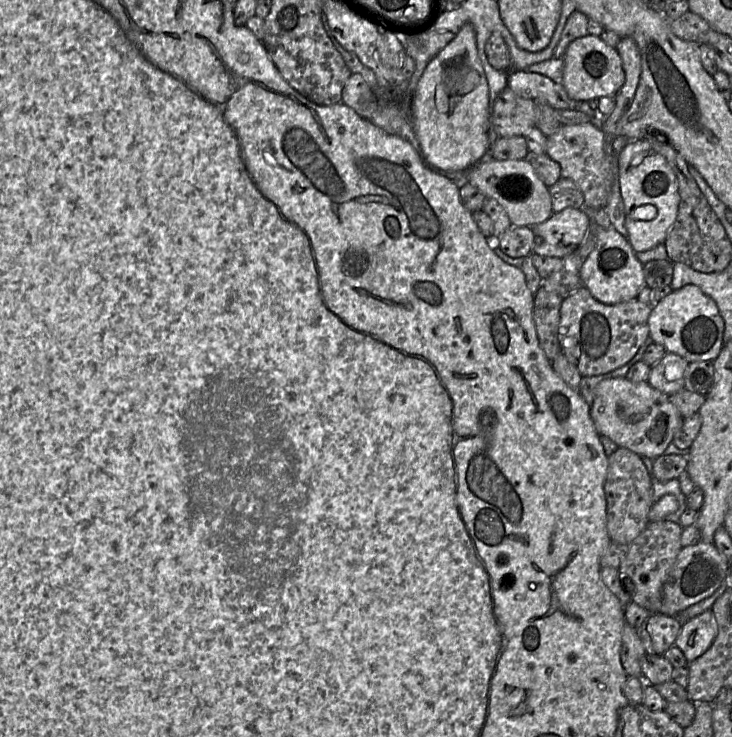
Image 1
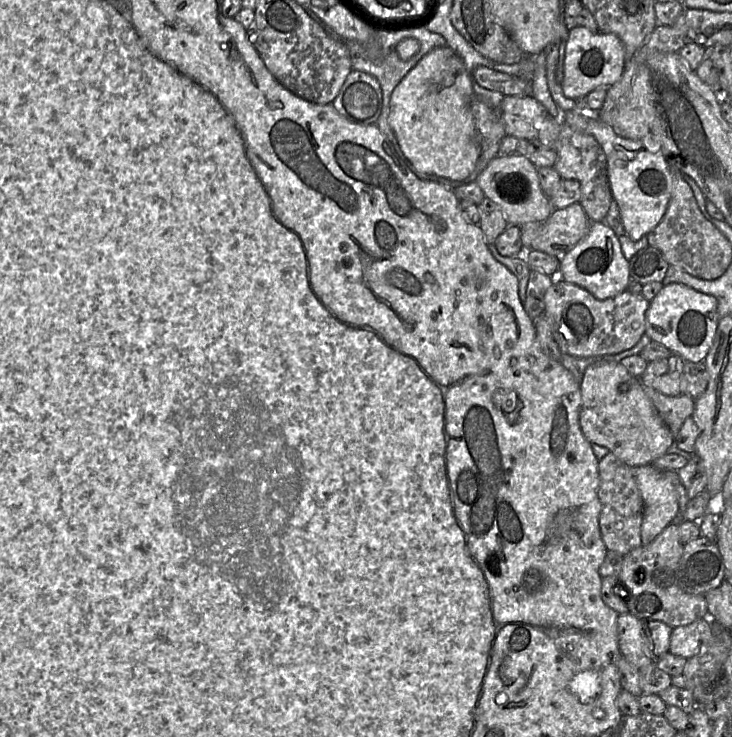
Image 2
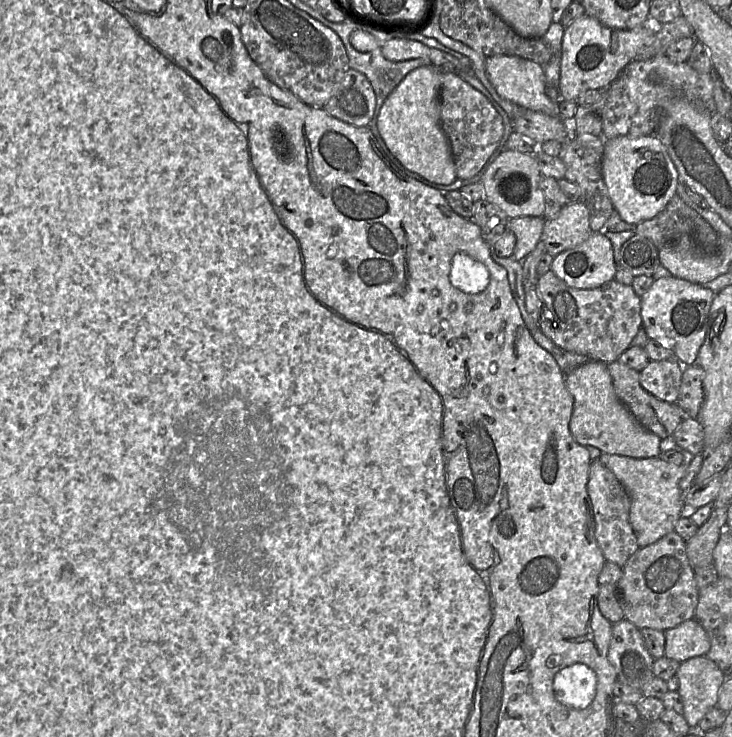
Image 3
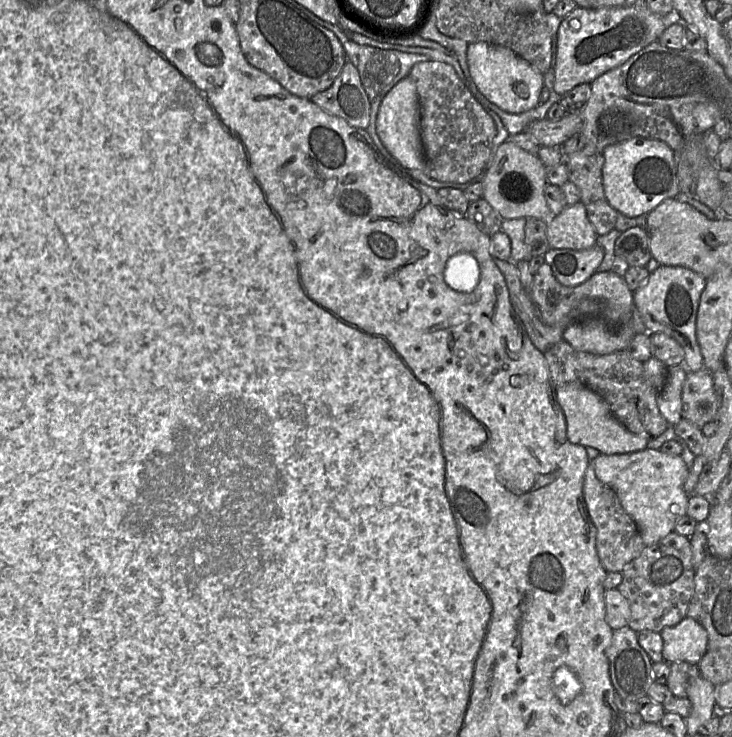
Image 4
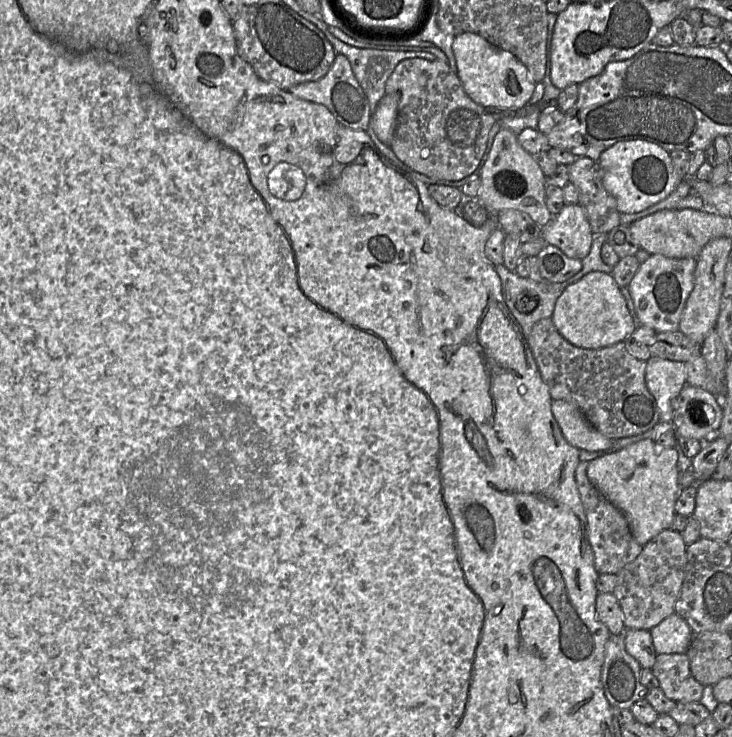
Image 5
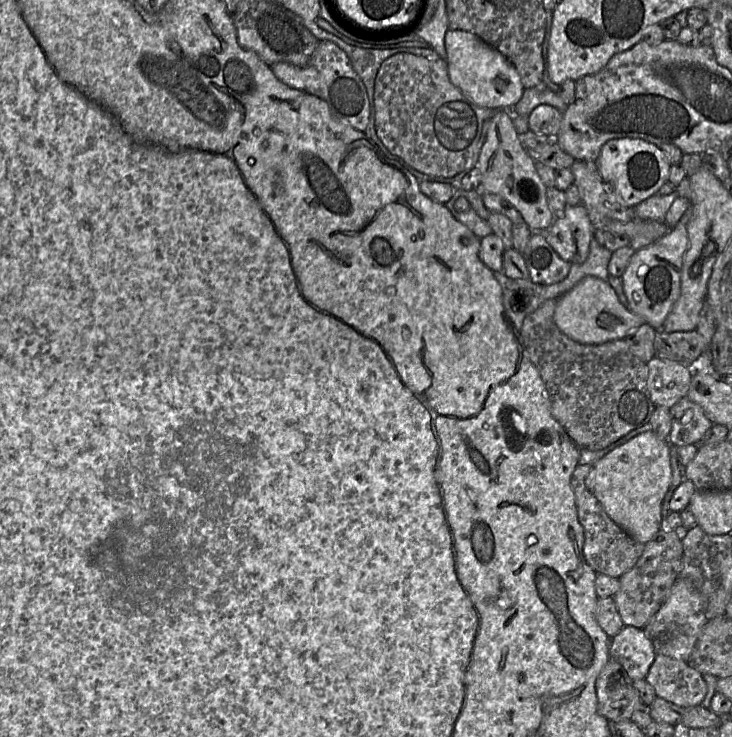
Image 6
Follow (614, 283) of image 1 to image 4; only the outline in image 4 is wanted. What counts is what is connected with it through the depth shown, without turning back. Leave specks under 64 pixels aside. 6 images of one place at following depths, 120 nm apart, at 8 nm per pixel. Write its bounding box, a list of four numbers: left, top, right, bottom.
[544,245,604,287]

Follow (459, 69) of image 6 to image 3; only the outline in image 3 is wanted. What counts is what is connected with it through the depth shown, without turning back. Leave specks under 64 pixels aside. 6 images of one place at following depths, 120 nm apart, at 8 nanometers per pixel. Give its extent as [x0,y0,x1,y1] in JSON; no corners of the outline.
[485,55,559,117]

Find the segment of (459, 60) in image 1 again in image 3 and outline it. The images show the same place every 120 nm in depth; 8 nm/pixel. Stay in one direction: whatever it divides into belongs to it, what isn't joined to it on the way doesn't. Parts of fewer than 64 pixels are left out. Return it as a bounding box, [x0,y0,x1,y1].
[377,66,457,184]

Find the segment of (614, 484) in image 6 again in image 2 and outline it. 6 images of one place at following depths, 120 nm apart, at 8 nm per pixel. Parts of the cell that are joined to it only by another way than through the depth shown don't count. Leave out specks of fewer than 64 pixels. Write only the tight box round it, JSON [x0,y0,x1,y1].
[632,465,678,544]

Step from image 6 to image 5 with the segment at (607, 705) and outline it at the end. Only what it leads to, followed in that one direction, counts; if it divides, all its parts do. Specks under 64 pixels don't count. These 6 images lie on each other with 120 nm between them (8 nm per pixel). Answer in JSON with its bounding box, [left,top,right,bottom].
[601,636,648,709]

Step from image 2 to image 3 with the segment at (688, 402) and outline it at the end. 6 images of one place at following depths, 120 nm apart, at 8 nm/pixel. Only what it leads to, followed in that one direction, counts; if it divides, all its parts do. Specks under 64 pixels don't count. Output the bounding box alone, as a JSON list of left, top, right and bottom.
[608,360,687,439]

